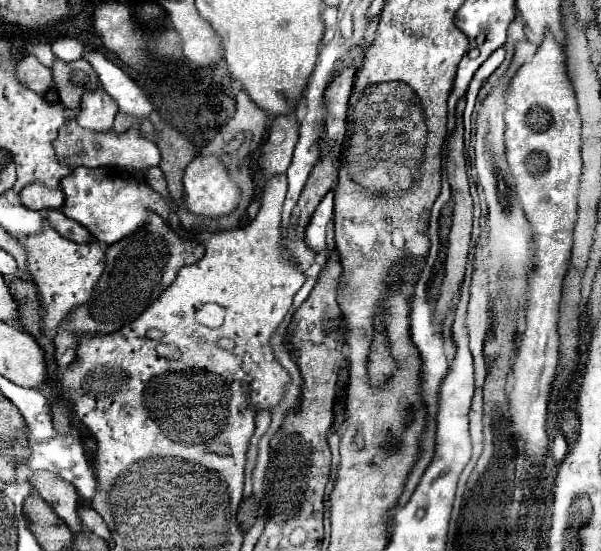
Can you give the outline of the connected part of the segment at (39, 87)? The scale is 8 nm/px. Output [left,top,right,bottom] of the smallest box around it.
[17,55,53,93]

